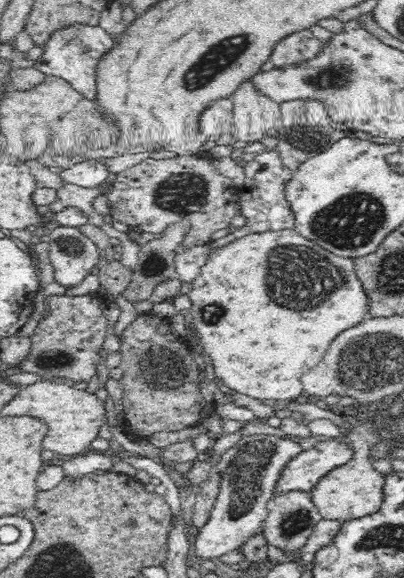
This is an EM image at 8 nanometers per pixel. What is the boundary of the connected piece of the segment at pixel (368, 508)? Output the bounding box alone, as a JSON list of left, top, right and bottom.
[313,416,388,522]

